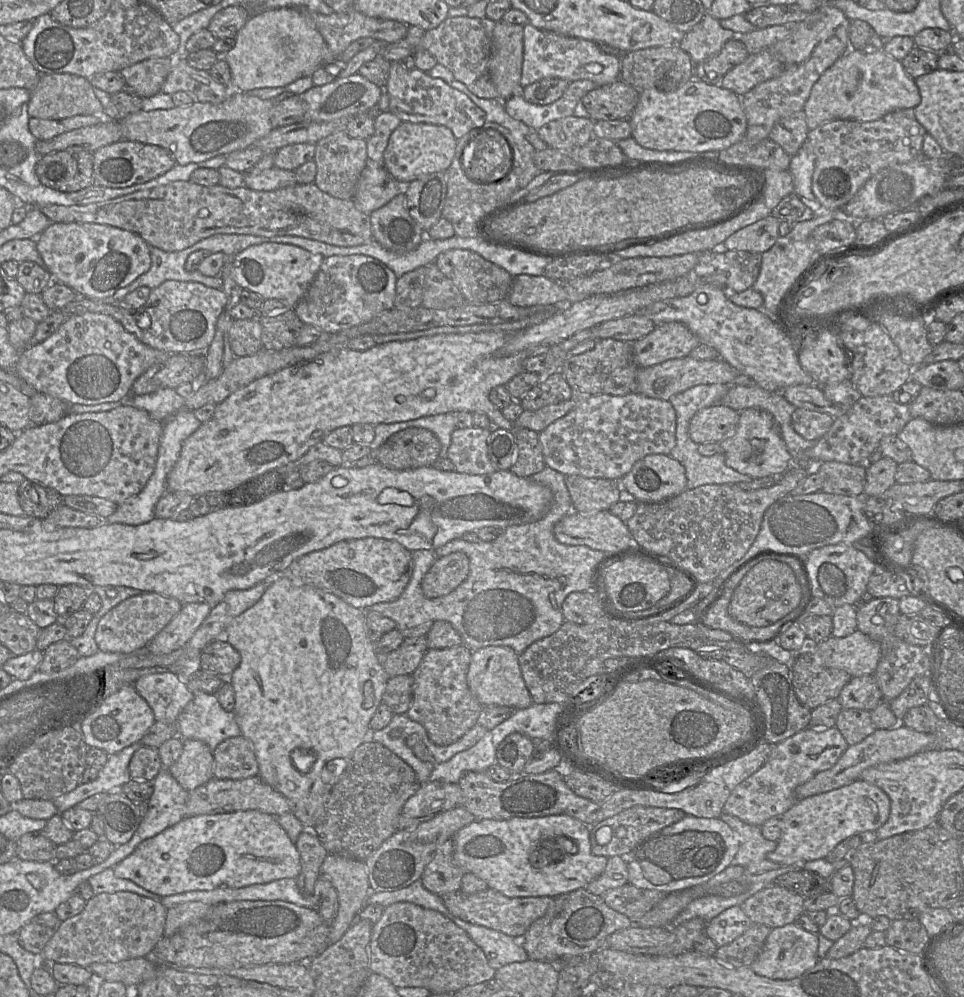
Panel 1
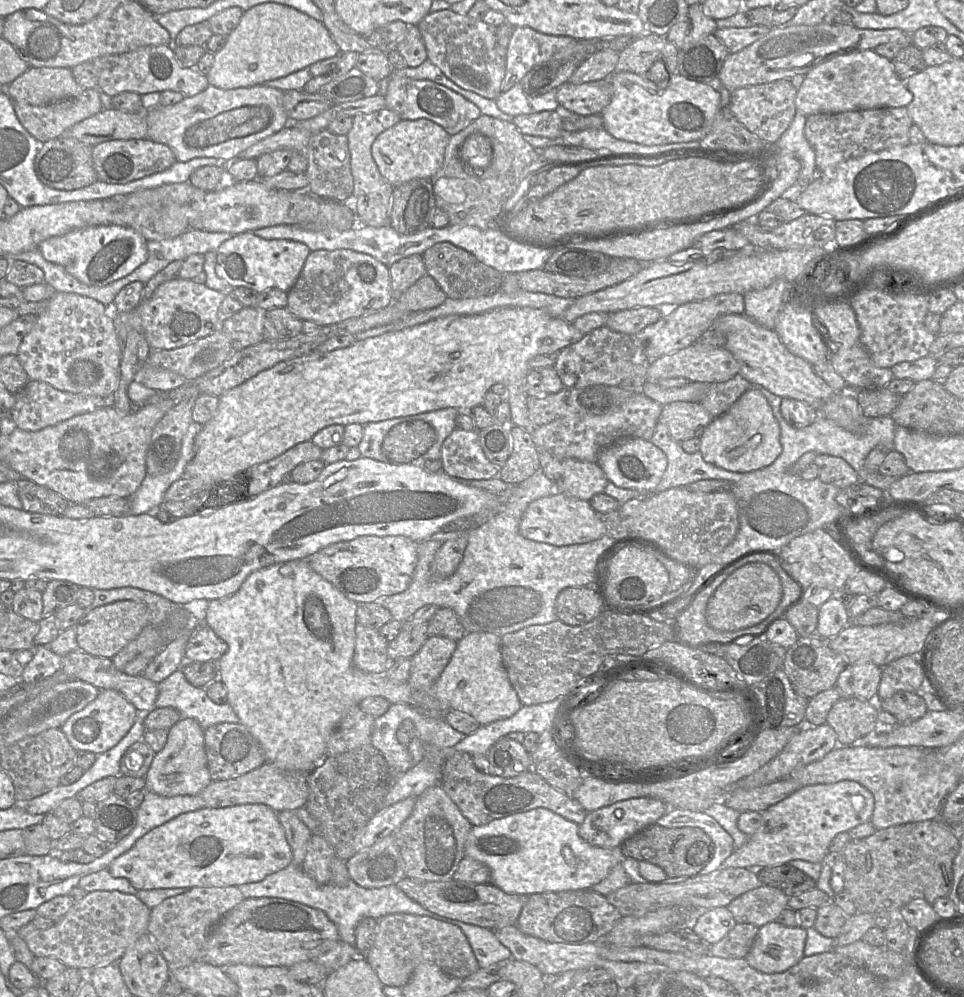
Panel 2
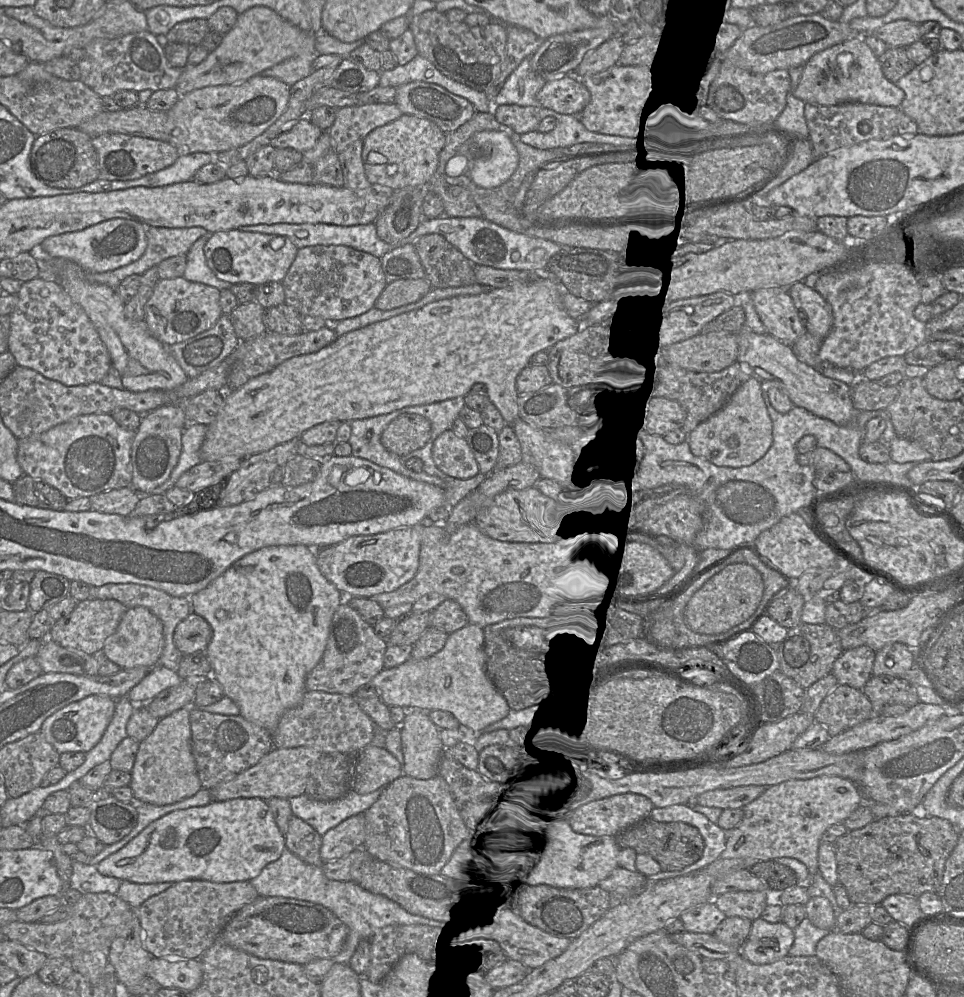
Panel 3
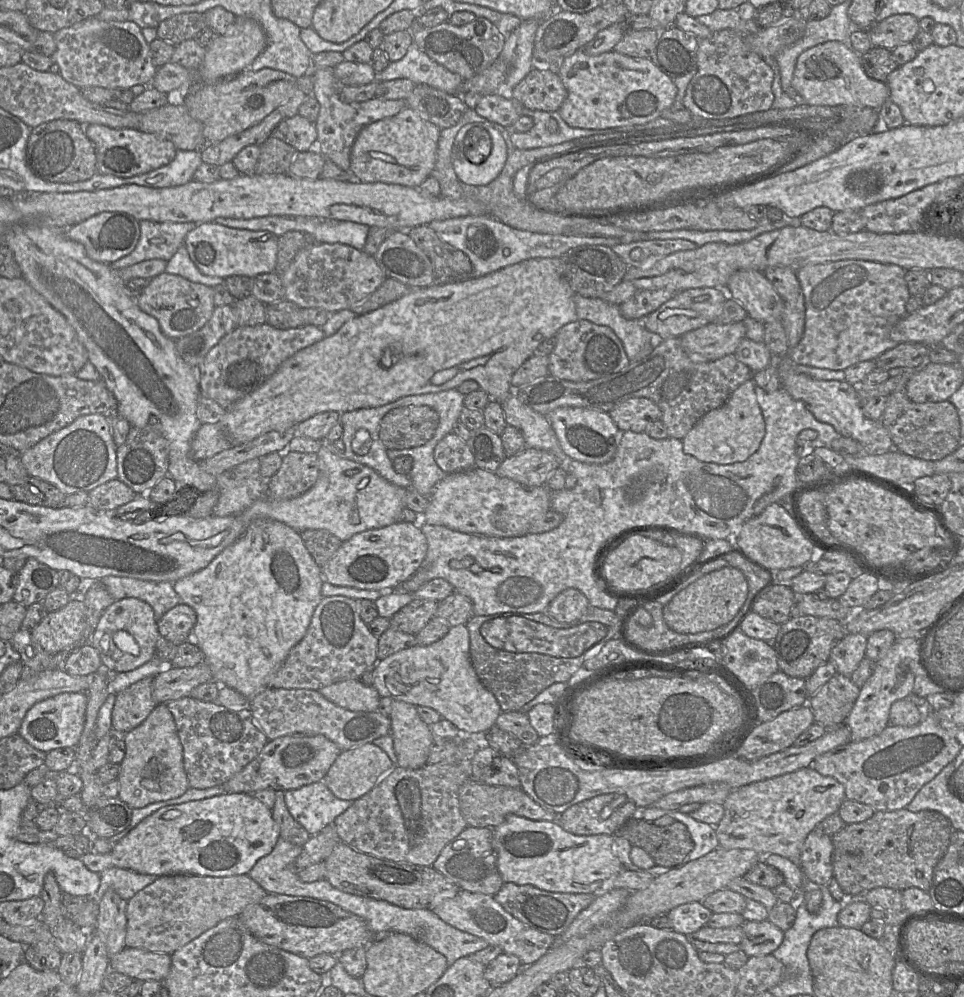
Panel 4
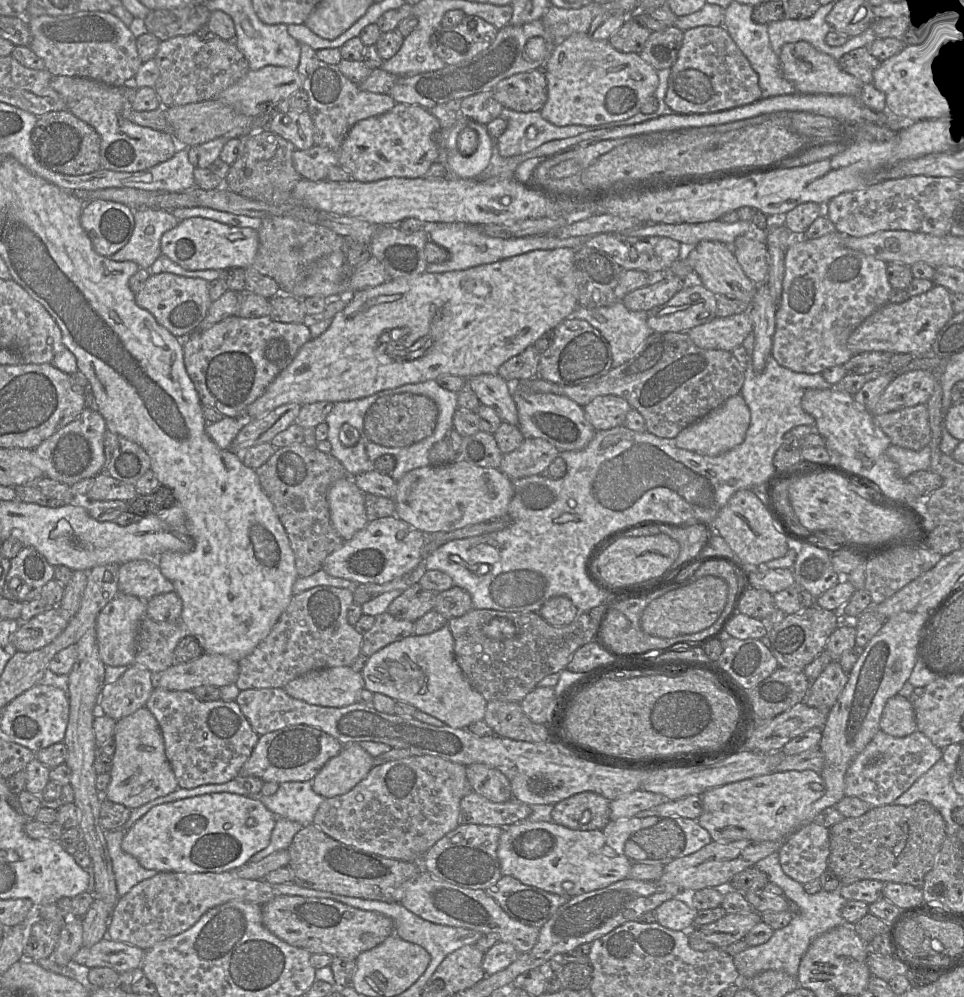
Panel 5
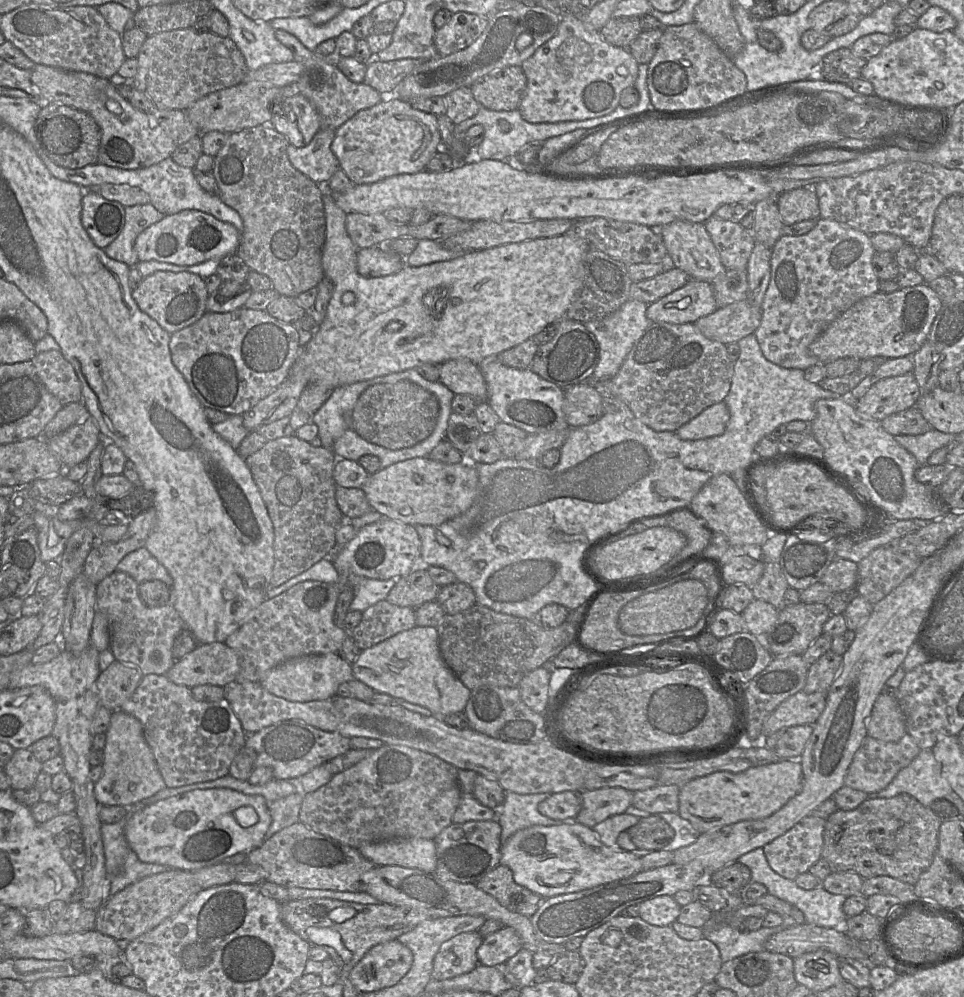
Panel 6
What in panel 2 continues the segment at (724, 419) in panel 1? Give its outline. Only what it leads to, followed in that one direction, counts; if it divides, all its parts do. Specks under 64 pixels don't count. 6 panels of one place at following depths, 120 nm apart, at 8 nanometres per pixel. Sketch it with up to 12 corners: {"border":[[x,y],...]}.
{"border":[[700,404],[663,406],[660,422],[677,442],[700,437],[713,417]]}

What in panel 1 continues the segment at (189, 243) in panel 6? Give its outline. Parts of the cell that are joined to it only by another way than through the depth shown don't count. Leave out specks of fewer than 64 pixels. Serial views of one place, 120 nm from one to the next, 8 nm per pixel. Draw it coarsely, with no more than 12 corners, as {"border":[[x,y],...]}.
{"border":[[262,243],[232,257],[233,279],[293,309],[324,257]]}

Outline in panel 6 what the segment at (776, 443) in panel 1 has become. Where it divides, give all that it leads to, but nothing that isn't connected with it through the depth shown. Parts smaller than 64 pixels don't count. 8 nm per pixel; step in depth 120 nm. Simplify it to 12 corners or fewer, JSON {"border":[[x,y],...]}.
{"border":[[724,401],[679,427],[682,440],[721,435],[729,421]]}

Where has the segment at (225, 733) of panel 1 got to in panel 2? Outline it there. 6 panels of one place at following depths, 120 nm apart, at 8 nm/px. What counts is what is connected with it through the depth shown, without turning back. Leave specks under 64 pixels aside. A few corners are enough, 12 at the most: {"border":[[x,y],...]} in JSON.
{"border":[[181,669],[158,684],[155,707],[171,707],[207,729],[238,723]]}

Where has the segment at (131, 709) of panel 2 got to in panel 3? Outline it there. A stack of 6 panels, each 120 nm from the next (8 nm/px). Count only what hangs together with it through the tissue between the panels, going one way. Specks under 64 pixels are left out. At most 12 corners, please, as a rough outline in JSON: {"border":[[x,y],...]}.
{"border":[[90,695],[48,717],[40,733],[58,753],[89,752],[116,700]]}

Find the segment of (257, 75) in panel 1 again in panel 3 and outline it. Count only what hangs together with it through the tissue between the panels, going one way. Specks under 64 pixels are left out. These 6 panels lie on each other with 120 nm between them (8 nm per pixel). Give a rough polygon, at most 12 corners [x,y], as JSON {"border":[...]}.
{"border":[[268,7],[238,14],[204,61],[182,69],[181,96],[239,84],[315,51]]}

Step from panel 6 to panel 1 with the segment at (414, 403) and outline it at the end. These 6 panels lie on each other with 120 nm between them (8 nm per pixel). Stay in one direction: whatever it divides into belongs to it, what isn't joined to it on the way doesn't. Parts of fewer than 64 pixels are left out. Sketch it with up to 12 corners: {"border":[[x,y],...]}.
{"border":[[429,430],[392,434],[374,460],[393,470],[432,466],[441,444]]}

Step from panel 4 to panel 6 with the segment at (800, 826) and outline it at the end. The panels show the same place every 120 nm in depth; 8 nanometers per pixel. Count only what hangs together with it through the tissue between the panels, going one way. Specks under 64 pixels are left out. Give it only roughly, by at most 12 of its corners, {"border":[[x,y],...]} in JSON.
{"border":[[800,760],[680,786],[700,833],[766,818],[802,788]]}

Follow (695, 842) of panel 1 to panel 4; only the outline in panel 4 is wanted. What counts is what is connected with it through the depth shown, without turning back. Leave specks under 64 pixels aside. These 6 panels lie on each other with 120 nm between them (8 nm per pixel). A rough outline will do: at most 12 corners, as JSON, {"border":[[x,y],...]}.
{"border":[[632,818],[614,835],[641,870],[680,866],[694,848],[678,821]]}

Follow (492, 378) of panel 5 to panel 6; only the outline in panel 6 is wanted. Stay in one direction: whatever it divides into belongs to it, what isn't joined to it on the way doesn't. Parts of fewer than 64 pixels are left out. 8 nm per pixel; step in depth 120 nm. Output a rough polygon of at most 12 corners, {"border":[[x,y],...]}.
{"border":[[468,359],[438,365],[439,381],[454,394],[487,402],[479,366]]}

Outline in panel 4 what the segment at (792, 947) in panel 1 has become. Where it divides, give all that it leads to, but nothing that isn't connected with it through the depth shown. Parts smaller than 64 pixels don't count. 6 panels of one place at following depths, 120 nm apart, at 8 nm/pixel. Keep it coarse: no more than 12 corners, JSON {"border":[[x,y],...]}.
{"border":[[768,920],[743,924],[742,950],[772,954],[784,931]]}

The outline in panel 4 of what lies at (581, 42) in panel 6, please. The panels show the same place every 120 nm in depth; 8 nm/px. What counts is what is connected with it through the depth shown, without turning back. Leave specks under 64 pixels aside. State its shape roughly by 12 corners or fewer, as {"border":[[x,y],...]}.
{"border":[[578,50],[558,63],[570,127],[646,124],[673,80],[650,59]]}

